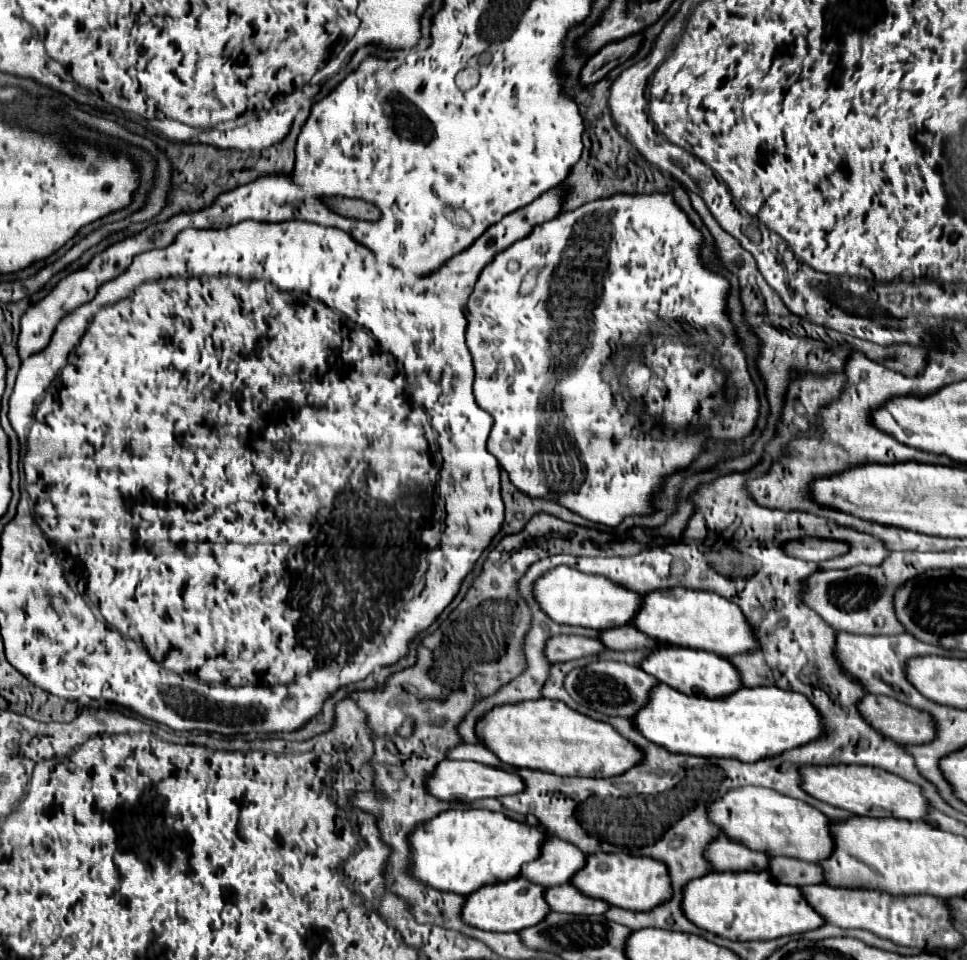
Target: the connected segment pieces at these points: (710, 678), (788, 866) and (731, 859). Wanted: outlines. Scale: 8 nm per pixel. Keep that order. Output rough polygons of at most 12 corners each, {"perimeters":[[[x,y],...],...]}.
{"perimeters":[[[689,648],[651,652],[641,668],[693,696],[743,688],[723,656]],[[771,858],[771,874],[803,888],[825,884],[823,868],[795,858]],[[719,836],[707,848],[715,870],[767,870],[769,856]]]}

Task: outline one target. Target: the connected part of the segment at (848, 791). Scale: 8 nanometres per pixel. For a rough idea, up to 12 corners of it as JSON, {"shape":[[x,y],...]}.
{"shape":[[803,766],[803,788],[857,816],[923,822],[919,784],[873,766]]}

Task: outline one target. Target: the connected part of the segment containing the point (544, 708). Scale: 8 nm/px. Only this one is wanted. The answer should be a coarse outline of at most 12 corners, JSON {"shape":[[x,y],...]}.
{"shape":[[555,700],[495,706],[477,734],[505,764],[611,778],[643,752]]}

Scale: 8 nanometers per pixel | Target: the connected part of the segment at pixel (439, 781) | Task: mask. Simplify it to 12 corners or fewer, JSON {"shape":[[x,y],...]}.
{"shape":[[443,760],[427,790],[445,802],[475,802],[525,790],[515,772]]}

